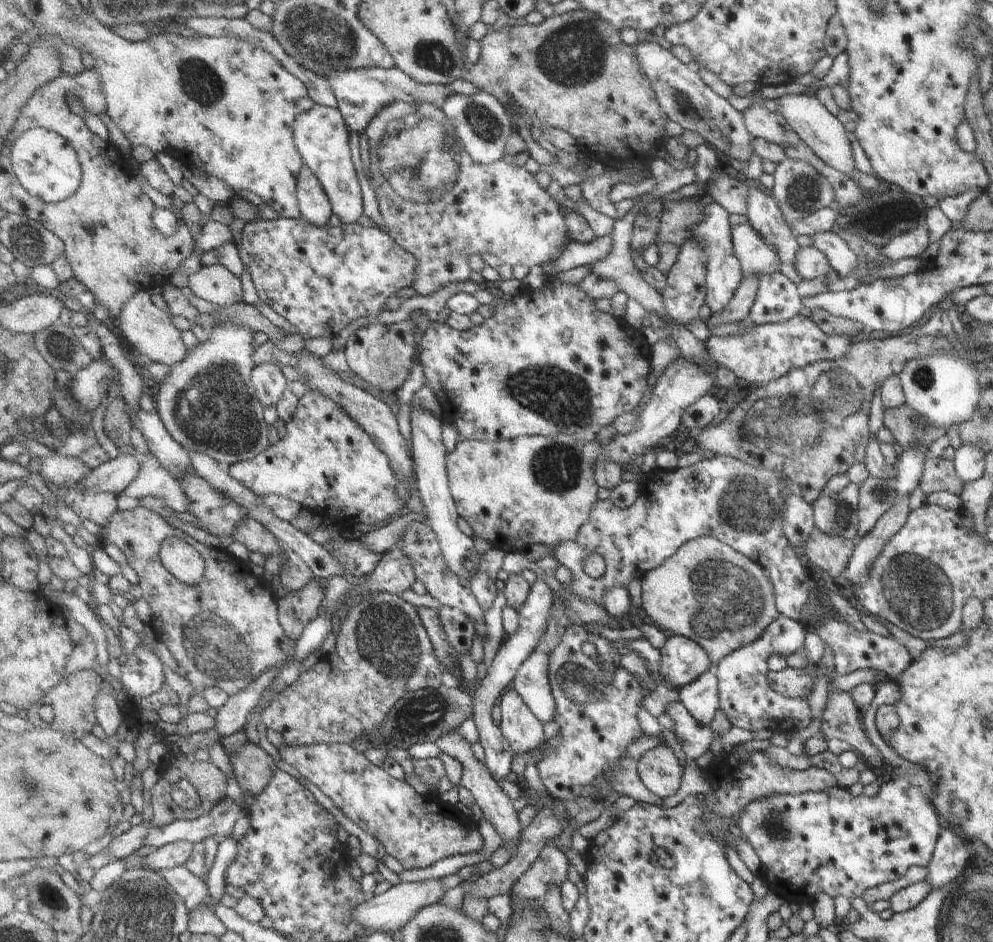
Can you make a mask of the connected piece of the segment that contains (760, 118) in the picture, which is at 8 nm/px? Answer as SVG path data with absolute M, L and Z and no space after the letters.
M751 105L740 112L746 132L776 146L801 143L779 113L765 110L761 105Z

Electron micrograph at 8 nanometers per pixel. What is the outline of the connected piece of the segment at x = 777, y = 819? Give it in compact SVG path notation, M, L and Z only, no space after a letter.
M890 681L879 684L868 708L861 715L861 727L867 743L875 746L883 762L891 765L895 774L887 783L880 784L876 796L851 796L847 789L830 787L818 792L771 794L749 802L737 818L736 826L759 859L758 875L767 888L783 902L801 904L819 892L831 899L843 896L849 900L861 897L868 888L900 878L912 865L925 867L931 859L941 830L930 800L924 794L932 792L934 785L918 766L901 759L879 737L875 728L875 712L882 705L893 705L899 698L897 687Z

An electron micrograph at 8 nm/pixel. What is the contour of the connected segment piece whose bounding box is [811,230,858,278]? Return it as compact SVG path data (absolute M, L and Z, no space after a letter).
M833 230L813 234L811 245L825 256L830 270L839 278L843 278L850 270L858 267L855 256L847 244Z

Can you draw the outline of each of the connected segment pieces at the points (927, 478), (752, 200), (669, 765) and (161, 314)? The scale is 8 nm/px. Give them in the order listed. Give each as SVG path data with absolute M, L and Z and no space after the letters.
M927 456L926 462L922 465L922 474L918 485L925 495L936 491L945 491L958 496L961 493L962 484L953 473L951 461L943 457Z
M745 186L747 223L777 254L780 263L778 272L797 284L801 279L794 270L794 255L798 248L795 238L784 224L770 194L755 186Z
M658 745L648 751L638 763L638 771L641 772L645 787L663 799L677 794L683 770L673 750L665 745Z
M140 291L123 306L120 316L115 321L116 330L136 352L147 355L152 362L173 367L185 360L189 349L181 340L180 331L171 324L171 316L152 302L149 292Z

